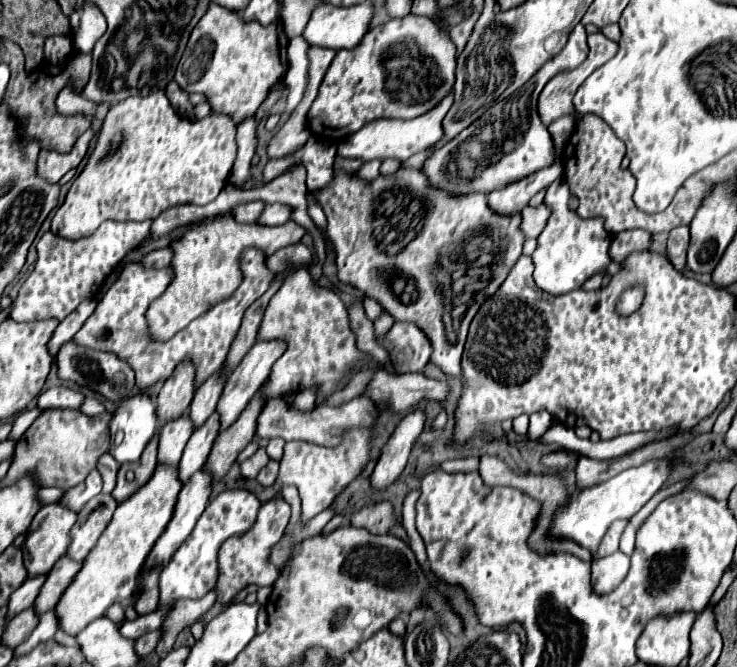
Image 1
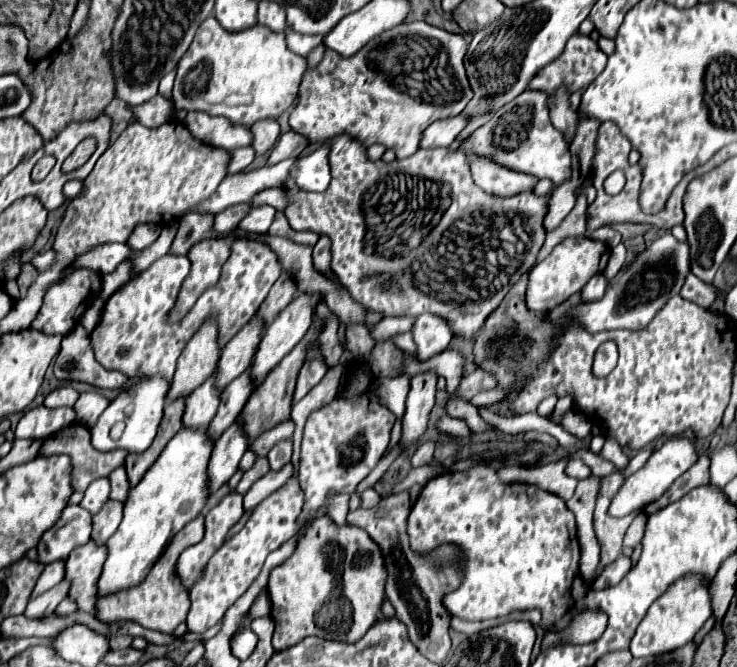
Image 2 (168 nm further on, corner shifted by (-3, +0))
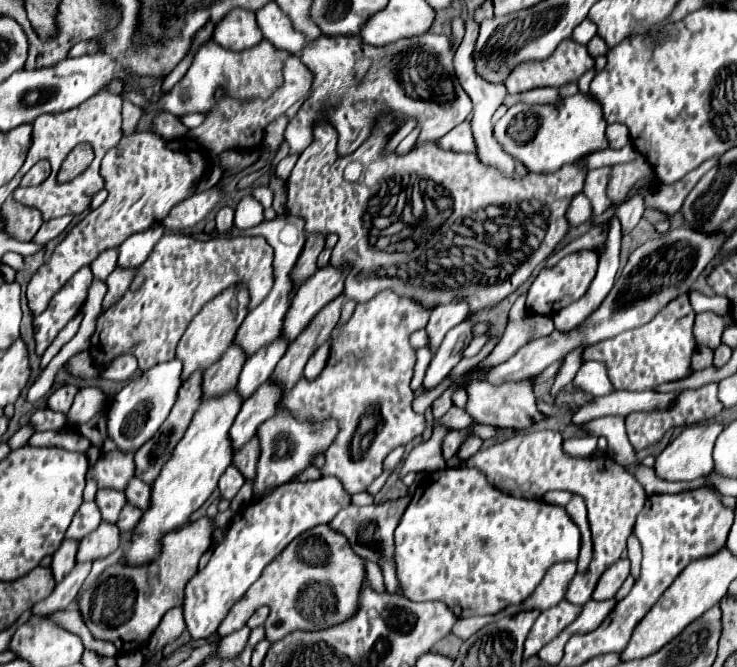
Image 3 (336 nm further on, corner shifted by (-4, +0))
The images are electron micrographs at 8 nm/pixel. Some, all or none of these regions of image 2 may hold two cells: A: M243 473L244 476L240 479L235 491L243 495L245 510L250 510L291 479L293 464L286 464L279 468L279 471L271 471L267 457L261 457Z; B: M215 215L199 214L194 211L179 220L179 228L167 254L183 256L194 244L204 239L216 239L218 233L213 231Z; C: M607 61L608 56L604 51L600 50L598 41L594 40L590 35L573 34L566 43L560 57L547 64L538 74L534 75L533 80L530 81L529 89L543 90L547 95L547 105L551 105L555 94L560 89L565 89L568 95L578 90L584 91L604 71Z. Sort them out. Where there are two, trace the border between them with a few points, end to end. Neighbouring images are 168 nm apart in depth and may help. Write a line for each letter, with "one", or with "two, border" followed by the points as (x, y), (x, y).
A: two, border (270, 471), (262, 475), (244, 495)
B: one
C: one

